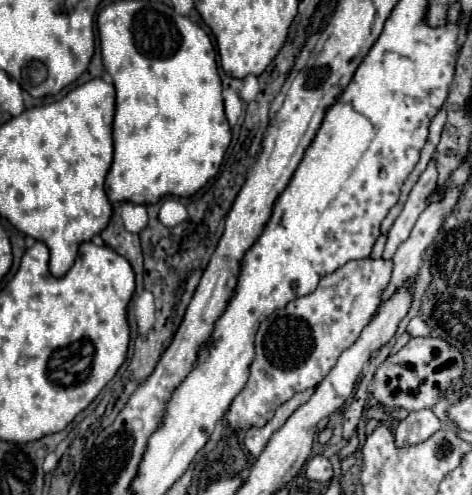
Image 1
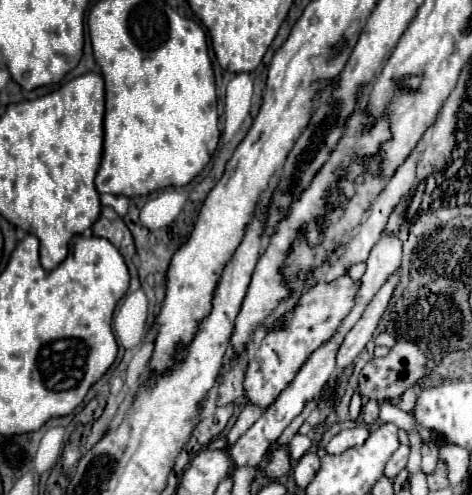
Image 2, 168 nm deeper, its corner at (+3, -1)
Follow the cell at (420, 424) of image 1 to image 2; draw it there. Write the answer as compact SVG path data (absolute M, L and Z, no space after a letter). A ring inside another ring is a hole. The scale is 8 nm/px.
M400 445L400 447L398 447L394 453L392 453L392 457L388 459L388 463L386 463L386 469L384 469L384 475L394 479L394 477L398 475L398 471L406 467L408 453L410 453L410 447L408 447L408 445Z

